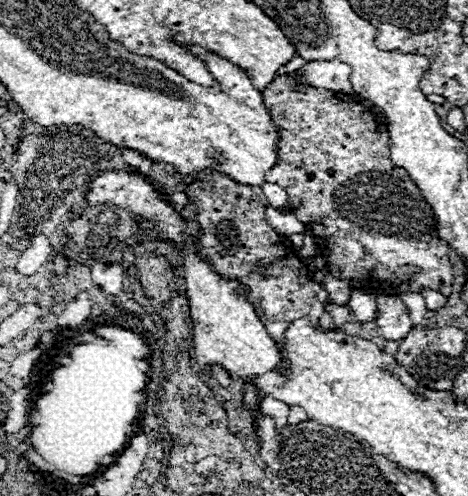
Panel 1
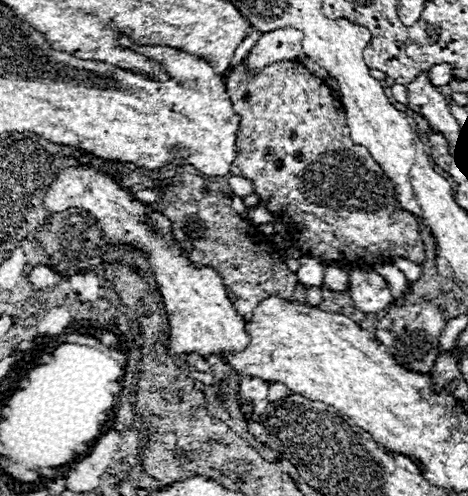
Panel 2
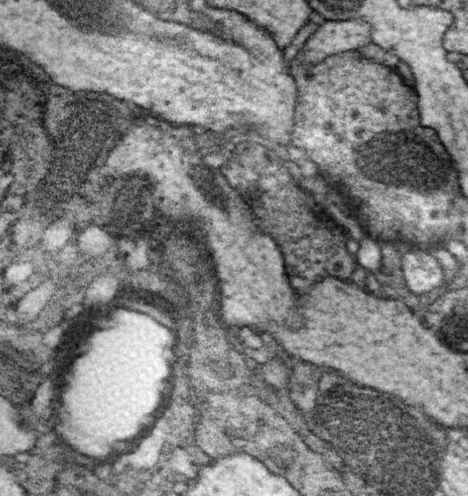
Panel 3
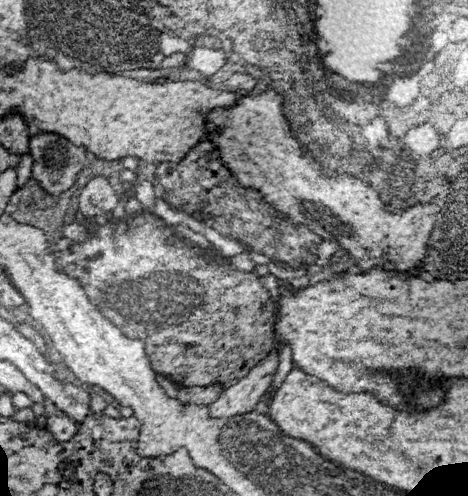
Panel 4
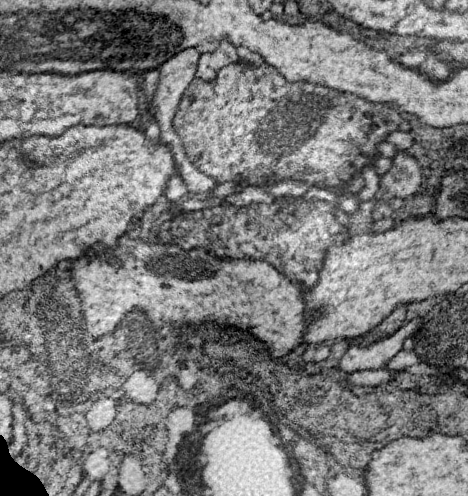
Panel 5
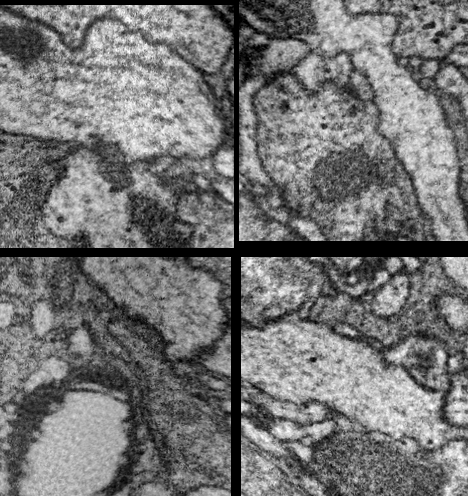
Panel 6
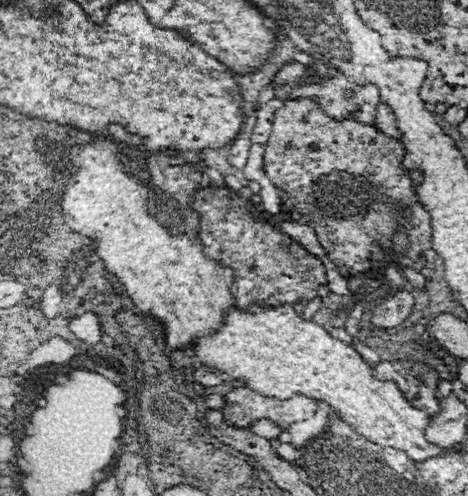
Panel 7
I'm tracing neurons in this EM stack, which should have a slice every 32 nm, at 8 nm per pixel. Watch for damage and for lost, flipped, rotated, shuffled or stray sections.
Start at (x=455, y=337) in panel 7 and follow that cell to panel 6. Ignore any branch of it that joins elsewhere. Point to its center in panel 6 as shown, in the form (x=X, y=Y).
(x=459, y=314)

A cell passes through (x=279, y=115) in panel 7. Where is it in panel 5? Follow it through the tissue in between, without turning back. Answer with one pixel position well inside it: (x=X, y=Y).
(x=250, y=123)

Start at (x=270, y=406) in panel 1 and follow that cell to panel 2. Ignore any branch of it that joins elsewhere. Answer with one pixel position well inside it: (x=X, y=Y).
(x=253, y=388)

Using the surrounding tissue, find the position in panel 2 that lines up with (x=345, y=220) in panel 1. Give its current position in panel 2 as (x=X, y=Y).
(x=315, y=205)

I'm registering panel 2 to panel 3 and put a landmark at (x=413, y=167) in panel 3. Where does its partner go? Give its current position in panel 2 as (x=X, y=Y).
(x=351, y=188)

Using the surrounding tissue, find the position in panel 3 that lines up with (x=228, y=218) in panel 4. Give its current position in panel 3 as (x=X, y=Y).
(x=298, y=207)

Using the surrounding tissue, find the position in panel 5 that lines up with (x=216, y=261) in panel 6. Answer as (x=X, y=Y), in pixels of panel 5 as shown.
(x=241, y=248)

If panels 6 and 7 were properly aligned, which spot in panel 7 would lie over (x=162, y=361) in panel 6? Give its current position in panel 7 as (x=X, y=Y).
(x=165, y=353)

